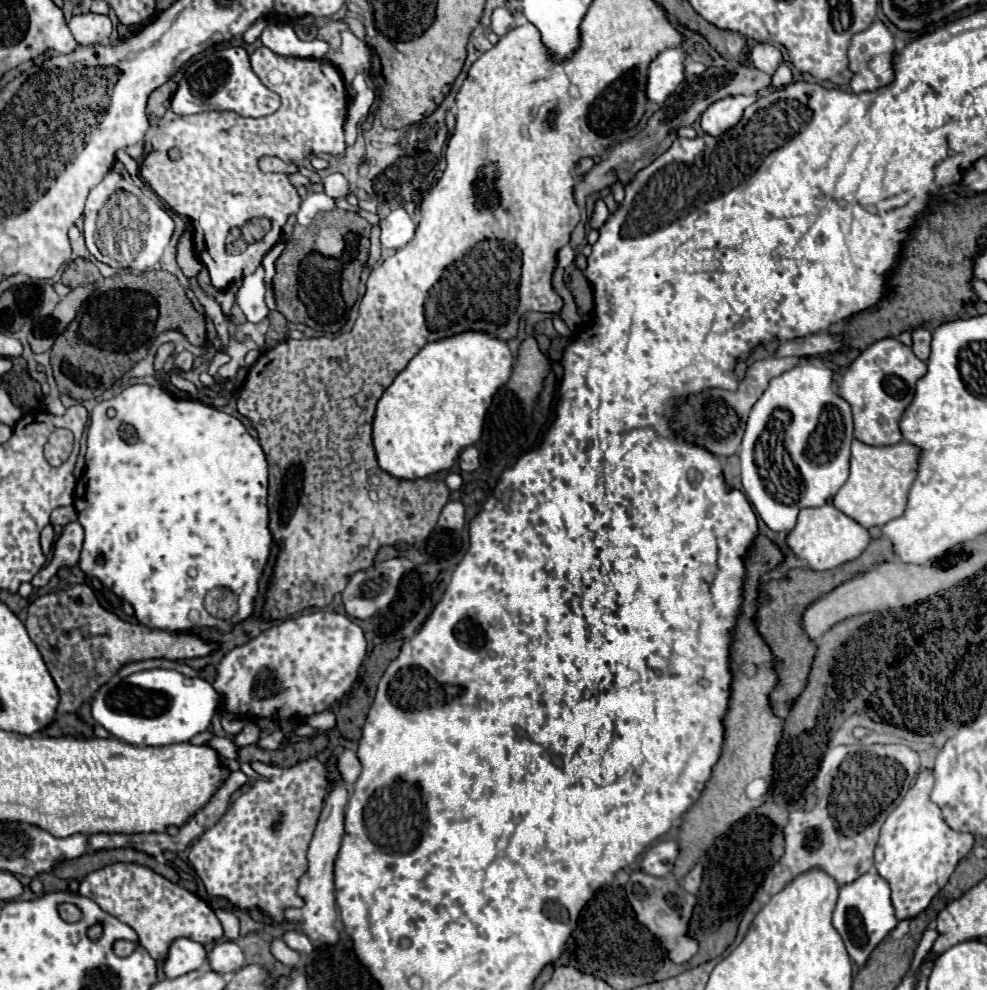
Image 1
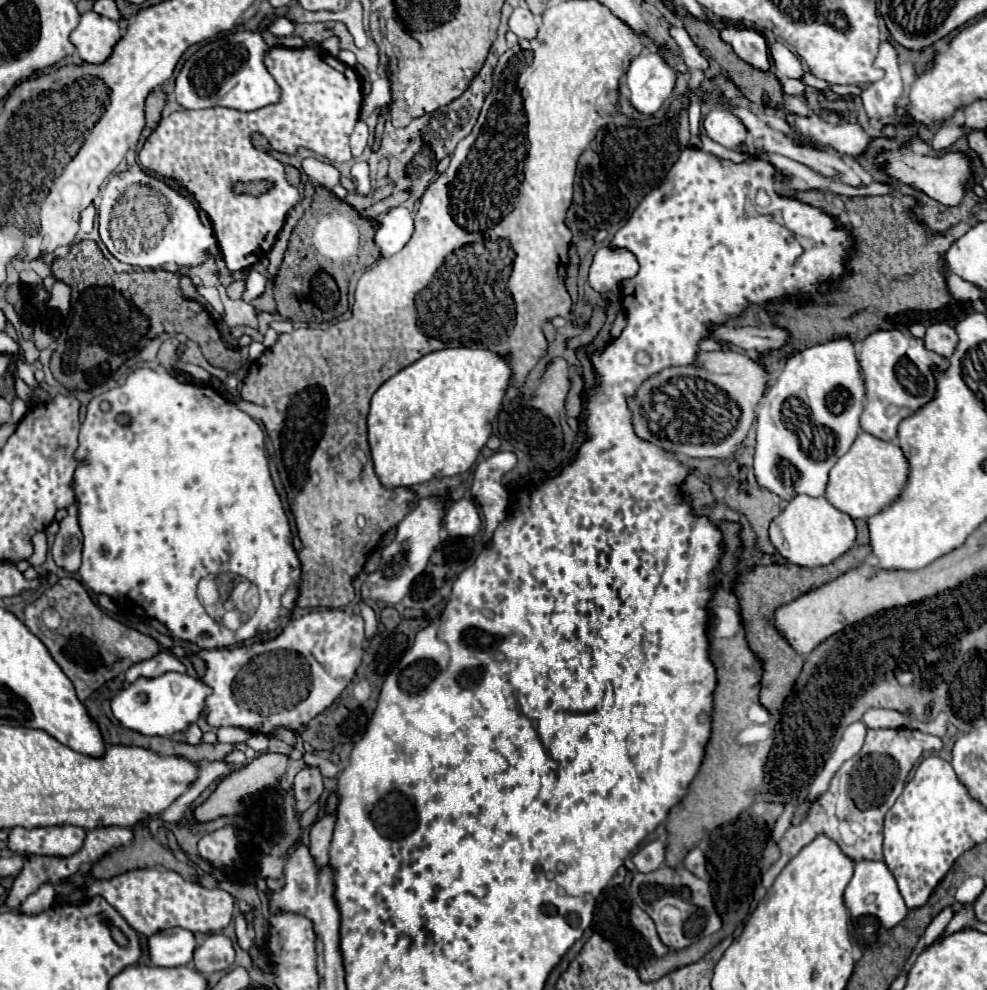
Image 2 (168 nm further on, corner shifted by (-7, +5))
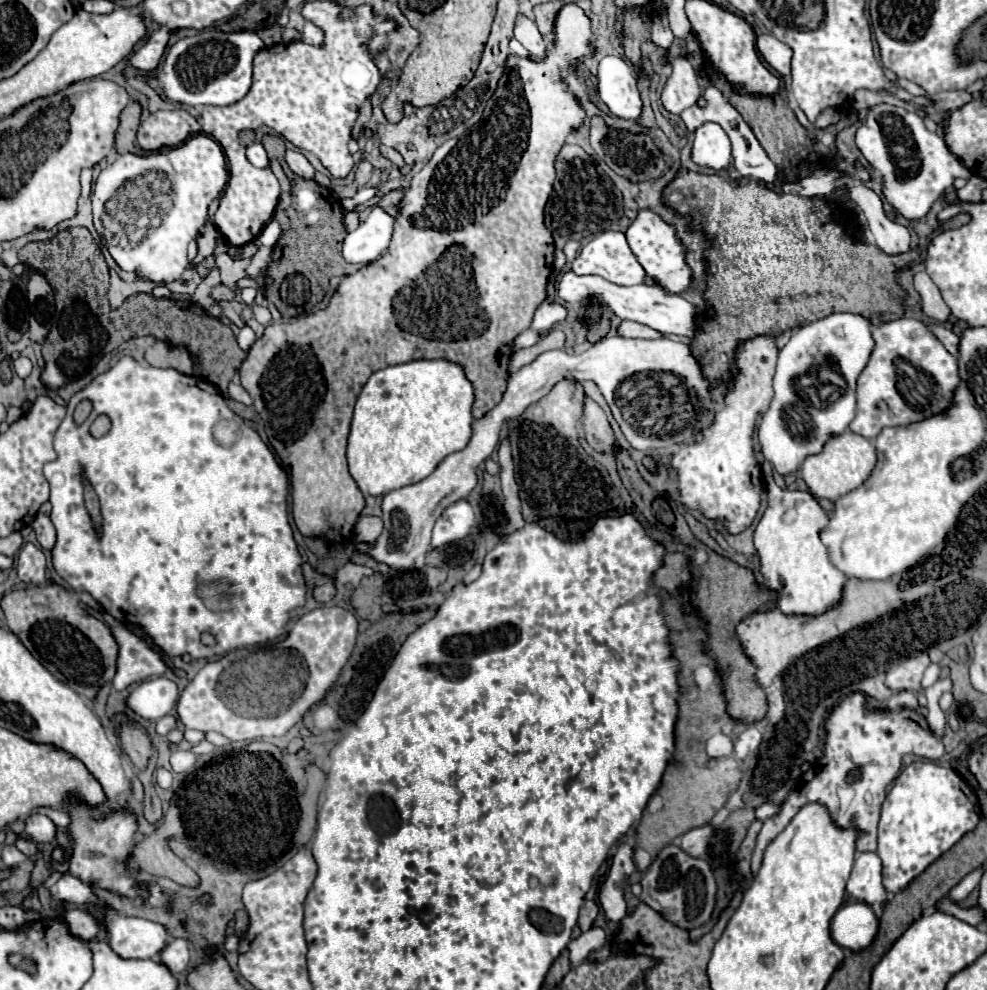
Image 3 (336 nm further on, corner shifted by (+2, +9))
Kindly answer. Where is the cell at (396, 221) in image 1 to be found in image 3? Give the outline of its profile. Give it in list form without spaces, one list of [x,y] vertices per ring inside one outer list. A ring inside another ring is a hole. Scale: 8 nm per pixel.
[[[376,207],[368,215],[368,219],[358,225],[358,229],[346,235],[342,247],[344,261],[366,265],[378,259],[388,249],[392,227],[394,227],[394,217],[384,209]]]

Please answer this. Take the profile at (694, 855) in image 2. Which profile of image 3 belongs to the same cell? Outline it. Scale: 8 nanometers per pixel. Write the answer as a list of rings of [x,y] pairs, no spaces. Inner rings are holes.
[[[712,823],[696,827],[696,829],[690,829],[688,833],[682,835],[680,847],[692,857],[702,857],[708,851],[708,841],[710,841],[710,835],[714,833],[714,829],[716,827]]]

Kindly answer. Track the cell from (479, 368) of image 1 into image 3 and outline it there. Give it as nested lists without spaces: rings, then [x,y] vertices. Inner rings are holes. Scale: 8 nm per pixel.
[[[410,361],[376,371],[358,395],[348,435],[346,459],[358,489],[380,497],[426,479],[446,455],[468,445],[472,403],[472,383],[452,361]]]

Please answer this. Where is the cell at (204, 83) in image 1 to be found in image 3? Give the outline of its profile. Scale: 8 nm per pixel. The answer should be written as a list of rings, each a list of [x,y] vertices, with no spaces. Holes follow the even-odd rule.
[[[204,29],[198,35],[176,41],[164,65],[152,73],[164,87],[170,101],[180,105],[232,105],[240,101],[252,85],[252,59],[264,47],[254,31],[222,33]]]

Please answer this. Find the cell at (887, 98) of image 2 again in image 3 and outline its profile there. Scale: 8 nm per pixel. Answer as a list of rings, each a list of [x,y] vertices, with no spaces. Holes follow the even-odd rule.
[[[888,103],[874,105],[856,133],[856,147],[862,157],[882,173],[882,197],[908,221],[922,219],[932,203],[958,177],[970,179],[970,171],[952,155],[938,133],[924,127],[922,117],[904,107]]]

